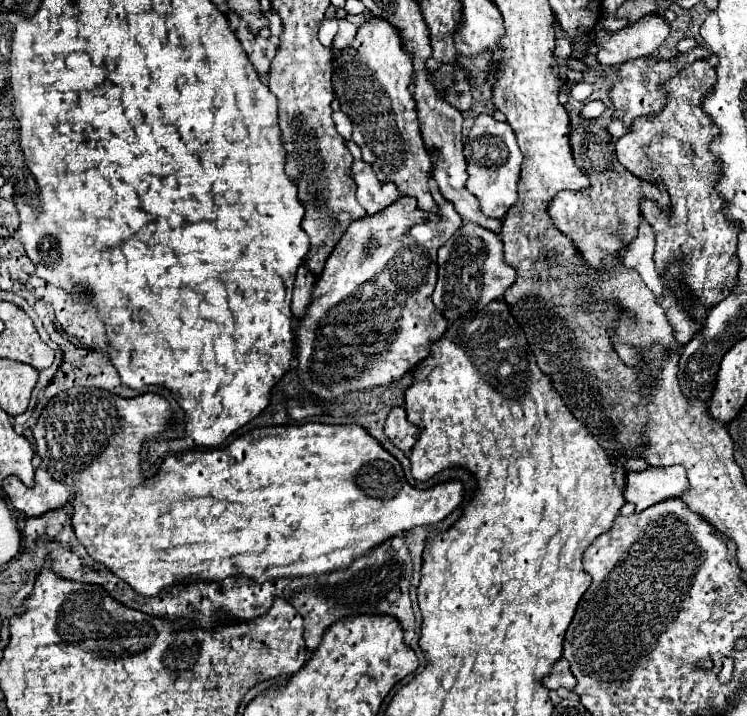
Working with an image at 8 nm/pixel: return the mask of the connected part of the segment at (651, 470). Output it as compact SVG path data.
M648 467L644 471L626 473L626 491L624 499L634 503L636 511L666 501L670 497L682 497L686 489L686 471L684 467Z

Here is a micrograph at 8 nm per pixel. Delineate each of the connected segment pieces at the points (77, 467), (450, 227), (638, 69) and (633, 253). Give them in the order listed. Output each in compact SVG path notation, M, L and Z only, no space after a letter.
M76 387L52 397L46 407L42 409L32 433L36 439L38 455L42 457L48 473L66 483L72 491L72 525L76 531L78 541L86 547L88 555L98 563L106 565L114 575L124 579L134 591L140 595L158 595L164 589L182 583L182 579L192 577L200 581L218 581L230 575L246 575L258 583L278 577L306 577L306 575L324 575L342 567L348 567L354 559L362 557L372 547L380 545L384 539L394 537L402 531L408 531L418 525L432 525L442 521L450 515L462 501L462 483L448 481L436 485L428 491L418 491L404 481L404 473L400 463L360 425L322 425L322 423L304 423L304 425L280 425L280 427L260 427L246 435L236 437L224 449L192 449L178 455L170 454L165 457L160 465L158 477L144 479L140 475L140 449L144 439L162 435L164 429L170 425L172 409L166 399L158 393L144 393L132 399L118 397L104 389L90 389L90 387Z
M430 179L430 191L438 203L438 215L416 209L416 199L400 197L380 215L366 215L350 223L344 237L330 253L322 277L314 287L314 299L306 317L298 327L298 377L302 385L320 399L334 399L348 391L368 389L374 385L386 385L400 379L410 367L416 367L430 347L444 335L448 321L434 307L430 295L436 283L436 251L456 233L462 225L454 205L446 201L434 179Z
M694 47L692 51L688 53L680 53L678 57L674 59L656 59L656 57L638 57L638 59L632 59L632 61L626 61L618 67L618 79L616 83L610 87L610 101L614 105L614 113L612 117L620 119L624 123L624 127L628 129L638 117L646 115L658 115L664 105L666 105L666 93L662 89L662 85L672 79L672 75L676 75L680 69L684 69L686 65L698 61L698 59L708 59L712 53L704 47Z
M642 219L640 229L638 229L638 237L634 239L634 243L630 243L628 251L622 253L622 263L630 269L636 269L640 273L642 281L660 299L664 285L662 285L662 279L658 277L658 273L654 269L652 255L654 255L654 233L650 231L650 225Z

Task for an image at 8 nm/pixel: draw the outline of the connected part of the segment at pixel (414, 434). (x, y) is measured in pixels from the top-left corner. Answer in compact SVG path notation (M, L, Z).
M396 407L394 411L390 411L390 415L388 415L386 423L384 423L384 433L404 453L408 453L414 447L414 443L416 443L416 439L420 435L418 427L414 427L406 419L406 411L402 407Z

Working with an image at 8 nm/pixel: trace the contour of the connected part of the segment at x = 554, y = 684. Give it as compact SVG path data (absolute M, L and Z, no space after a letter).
M560 659L560 661L554 665L554 671L552 671L542 683L544 683L544 687L548 687L548 689L560 689L560 687L564 687L564 689L574 689L574 687L576 687L576 679L574 679L574 675L572 675L570 665L568 665L566 659Z

